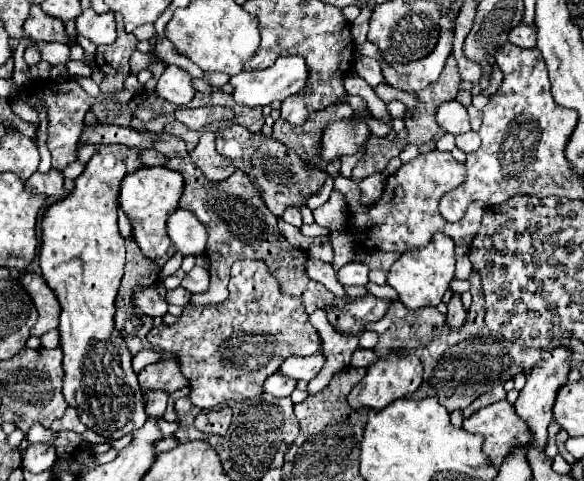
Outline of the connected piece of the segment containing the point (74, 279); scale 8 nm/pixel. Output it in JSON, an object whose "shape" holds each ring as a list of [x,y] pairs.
{"shape":[[[100,144],[94,156],[86,162],[84,172],[74,180],[74,190],[46,208],[42,218],[42,246],[40,268],[46,284],[54,290],[60,302],[60,348],[64,352],[64,398],[78,410],[78,416],[90,430],[106,438],[122,438],[144,426],[144,398],[138,378],[130,366],[132,354],[128,348],[114,348],[114,298],[124,274],[124,238],[118,232],[118,192],[126,176],[128,148],[122,144]]]}

